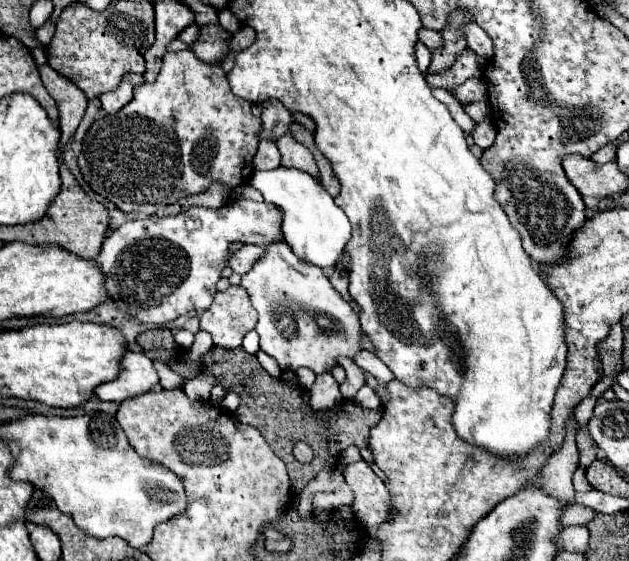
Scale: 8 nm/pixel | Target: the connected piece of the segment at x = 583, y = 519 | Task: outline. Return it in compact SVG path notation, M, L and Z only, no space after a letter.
M570 505L562 513L562 525L582 525L588 523L588 519L594 519L594 511L584 505Z

